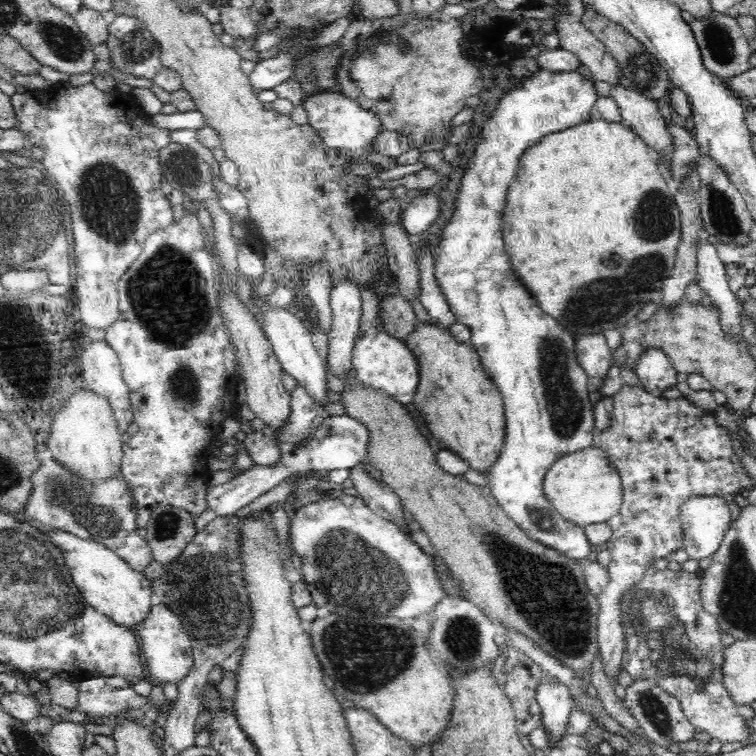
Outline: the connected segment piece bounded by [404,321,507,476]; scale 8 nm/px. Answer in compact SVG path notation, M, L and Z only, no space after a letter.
M416 321L415 331L405 338L405 345L410 347L412 354L419 361L419 386L413 403L418 414L425 419L430 434L436 441L444 442L445 449L454 453L469 466L470 470L483 473L485 476L491 473L492 467L503 453L504 441L507 438L505 407L502 394L489 380L488 373L480 362L480 355L472 344L460 343L454 339L450 329L439 324L429 324Z

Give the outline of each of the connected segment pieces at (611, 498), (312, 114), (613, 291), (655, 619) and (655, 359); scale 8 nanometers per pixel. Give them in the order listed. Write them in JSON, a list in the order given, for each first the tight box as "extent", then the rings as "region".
[{"extent":[544,447,623,527],"region":[[[599,447],[586,448],[566,454],[552,464],[544,476],[544,494],[565,521],[584,527],[607,523],[620,512],[623,488],[620,475],[609,465],[608,456]]]},{"extent":[302,92,382,156],"region":[[[322,92],[308,97],[302,104],[306,109],[309,125],[320,137],[325,148],[336,149],[340,156],[364,156],[370,152],[373,140],[382,131],[379,115],[360,108],[356,101],[349,100],[344,93]]]},{"extent":[502,117,682,336],"region":[[[593,117],[566,130],[556,131],[540,138],[519,158],[516,174],[508,188],[507,200],[508,206],[503,210],[502,234],[505,249],[508,250],[507,255],[512,258],[512,268],[516,270],[516,274],[520,274],[524,286],[528,286],[532,294],[536,294],[536,302],[540,302],[540,308],[546,314],[552,314],[552,318],[556,318],[558,322],[564,322],[564,326],[568,326],[568,331],[576,336],[602,334],[612,328],[620,330],[627,324],[633,323],[644,305],[651,301],[650,296],[654,292],[663,290],[663,282],[670,278],[672,269],[675,268],[677,246],[682,238],[681,215],[675,195],[670,192],[666,180],[660,175],[657,151],[651,150],[639,134],[622,123]]]},{"extent":[620,566,753,743],"region":[[[646,566],[641,578],[625,588],[620,606],[621,632],[625,642],[622,670],[634,681],[655,684],[678,700],[684,716],[694,725],[696,732],[708,732],[721,743],[746,742],[753,732],[748,729],[746,719],[737,713],[737,704],[723,687],[725,646],[720,639],[720,627],[701,604],[701,586],[702,579],[696,572],[683,569],[675,572],[668,568],[660,572],[654,566]]]},{"extent":[634,348,678,399],"region":[[[647,348],[634,366],[645,392],[663,399],[662,393],[676,386],[678,371],[673,367],[668,355],[660,348]]]}]

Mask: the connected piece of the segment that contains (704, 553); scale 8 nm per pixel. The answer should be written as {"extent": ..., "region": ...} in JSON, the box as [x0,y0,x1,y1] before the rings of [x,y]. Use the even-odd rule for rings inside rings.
{"extent":[680,496,732,560],"region":[[[693,496],[680,506],[683,547],[690,559],[702,560],[718,550],[732,524],[730,509],[719,496]]]}

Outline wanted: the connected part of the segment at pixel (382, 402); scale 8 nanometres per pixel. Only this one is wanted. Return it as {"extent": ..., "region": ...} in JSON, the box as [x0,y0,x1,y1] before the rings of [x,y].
{"extent":[340,368,600,678],"region":[[[354,368],[343,380],[346,390],[340,396],[344,411],[347,416],[366,426],[370,435],[365,461],[382,473],[383,481],[398,494],[402,504],[428,535],[435,551],[434,556],[440,556],[448,565],[464,598],[480,607],[492,622],[500,624],[507,632],[521,634],[527,640],[532,640],[537,648],[582,678],[583,672],[592,669],[599,648],[596,628],[599,625],[600,608],[599,600],[587,587],[585,574],[582,573],[583,566],[559,550],[531,540],[507,516],[505,509],[490,492],[488,484],[479,486],[466,481],[463,475],[453,476],[442,471],[437,462],[437,454],[434,454],[404,405],[386,397],[380,390],[362,387],[356,380]]]}

